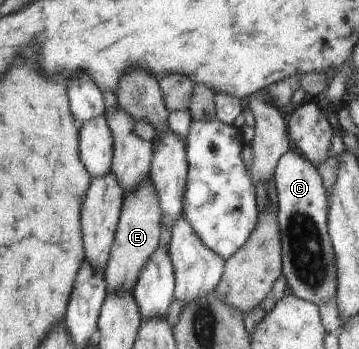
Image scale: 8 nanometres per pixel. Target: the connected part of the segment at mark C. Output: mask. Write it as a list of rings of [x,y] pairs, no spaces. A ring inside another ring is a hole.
[[[294,147],[280,157],[273,176],[278,197],[277,219],[280,222],[287,285],[296,297],[314,302],[319,307],[324,301],[335,297],[337,292],[337,267],[327,232],[329,207],[322,177],[315,165]]]

